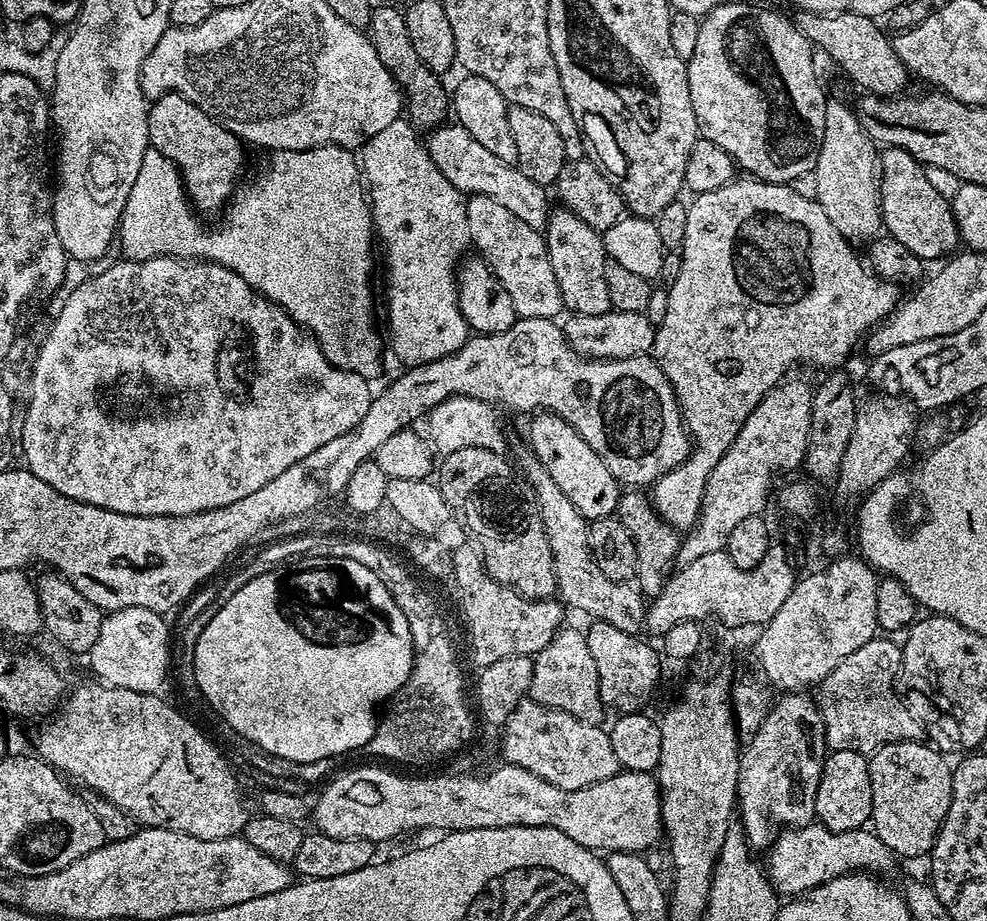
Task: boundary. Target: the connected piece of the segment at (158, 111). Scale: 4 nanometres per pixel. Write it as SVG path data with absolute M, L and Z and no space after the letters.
M168 92L151 101L148 109L148 142L172 163L184 179L184 191L197 213L216 212L227 205L241 179L246 145L239 136L211 120L182 94Z

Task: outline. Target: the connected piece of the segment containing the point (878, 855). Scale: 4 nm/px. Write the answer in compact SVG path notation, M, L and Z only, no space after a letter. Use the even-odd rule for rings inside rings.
M819 822L805 828L790 828L780 833L779 838L767 849L766 876L776 892L784 898L795 898L811 892L839 876L851 872L884 874L898 863L897 857L867 827L855 828L852 832L831 832Z

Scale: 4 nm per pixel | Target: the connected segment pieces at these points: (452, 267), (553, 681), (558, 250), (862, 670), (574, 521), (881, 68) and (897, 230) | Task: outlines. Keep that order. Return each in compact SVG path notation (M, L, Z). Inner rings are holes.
M405 117L395 119L390 122L385 129L378 131L365 143L360 150L360 165L363 179L365 180L368 197L369 208L372 211L372 223L377 239L382 242L384 254L386 256L386 268L388 270L388 324L390 326L390 336L392 338L392 348L397 358L404 363L405 367L420 367L424 364L430 364L438 359L456 353L462 345L468 340L470 329L466 323L464 316L461 314L460 303L457 300L458 286L458 269L463 259L465 250L471 245L470 229L468 227L468 219L466 217L467 195L458 190L452 182L447 181L446 176L438 170L433 160L428 154L427 147L423 141L417 140L417 129L411 124L411 121Z
M561 629L533 659L529 699L566 711L580 721L600 724L606 709L601 702L598 670L583 631Z
M557 207L548 217L548 226L542 235L548 253L550 266L554 266L554 278L558 278L558 288L562 290L562 302L565 309L582 315L598 315L613 311L610 302L610 290L606 290L606 257L604 255L604 237L595 232L578 214L569 208Z
M874 638L870 642L866 642L866 646L861 646L860 649L854 650L854 654L842 658L842 662L838 662L838 666L834 666L832 673L820 681L818 703L824 723L824 742L831 751L854 750L871 754L887 744L921 739L922 725L908 709L908 705L904 703L901 693L898 691L902 648L897 641L895 644L892 640L895 639Z
M521 446L516 452L515 463L522 473L523 479L536 497L537 508L545 527L546 538L550 550L553 552L553 572L556 575L556 592L559 599L569 609L585 612L592 620L610 622L617 630L622 630L631 636L643 633L644 614L646 611L646 597L635 583L623 580L611 580L598 570L590 550L588 537L589 521L578 514L578 506L558 490L554 478L546 474L542 462L527 446ZM520 463L520 464L519 464ZM572 607L572 608L571 608Z
M805 12L795 13L794 19L798 30L806 34L806 38L817 49L820 48L833 60L840 64L849 78L864 88L865 93L873 96L895 96L903 93L910 81L910 73L902 58L898 56L892 45L890 36L879 28L877 21L871 16L850 14L849 12Z
M885 147L880 158L880 208L887 235L893 236L906 250L921 260L931 262L939 256L948 258L961 243L959 226L950 201L926 179L925 165L902 148Z

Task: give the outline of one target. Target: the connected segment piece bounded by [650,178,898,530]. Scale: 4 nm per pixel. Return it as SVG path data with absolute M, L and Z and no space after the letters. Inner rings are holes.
M755 178L733 179L731 184L722 186L718 190L701 192L691 197L686 214L686 238L679 249L682 258L682 270L678 270L678 278L674 278L672 284L667 285L668 305L664 308L664 317L655 325L656 337L653 338L651 355L656 365L666 374L666 378L672 383L672 389L676 395L676 401L680 407L680 416L684 419L685 429L690 437L688 457L684 463L678 465L670 474L659 476L656 483L651 485L650 499L653 508L670 527L677 530L687 530L696 525L700 516L703 494L706 490L706 482L710 478L710 470L718 466L722 454L738 438L738 430L746 422L746 418L762 402L762 398L781 380L789 375L788 372L795 364L809 364L812 368L824 368L823 370L836 370L840 364L858 345L865 339L870 329L883 321L894 305L897 303L897 285L887 283L873 274L866 267L865 261L860 260L852 253L853 245L841 234L838 226L826 218L826 210L811 195L803 196L792 184L767 184L765 180Z

